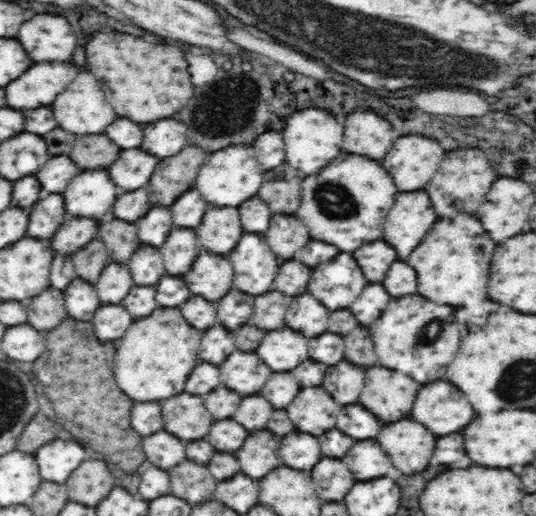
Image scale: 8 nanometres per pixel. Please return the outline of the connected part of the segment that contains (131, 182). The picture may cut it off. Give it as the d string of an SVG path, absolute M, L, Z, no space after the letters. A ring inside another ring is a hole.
M130 149L120 153L118 161L114 161L108 167L108 173L116 185L120 185L126 191L134 191L148 185L156 165L158 159L154 155L148 155L140 149Z

